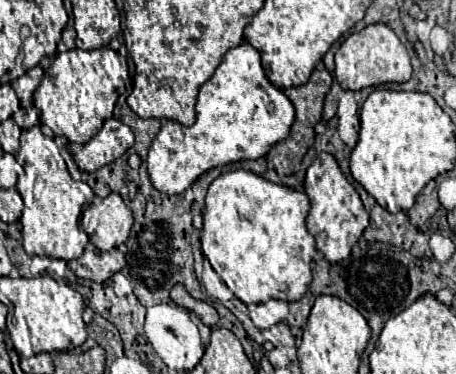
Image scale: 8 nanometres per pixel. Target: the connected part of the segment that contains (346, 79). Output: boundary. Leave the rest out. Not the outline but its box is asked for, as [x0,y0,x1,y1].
[335,23,411,91]

